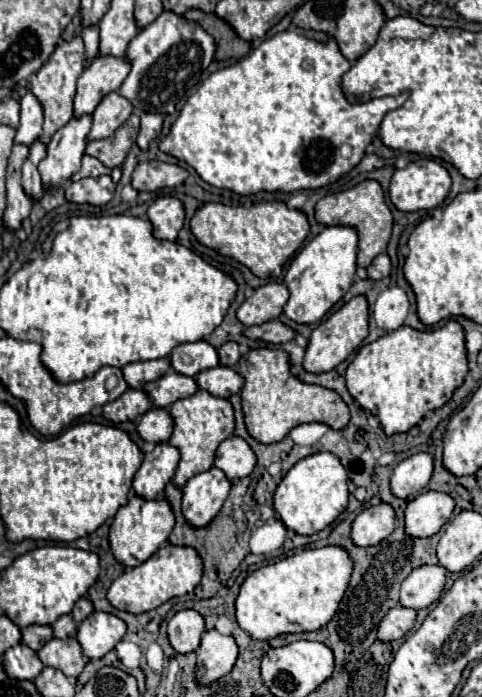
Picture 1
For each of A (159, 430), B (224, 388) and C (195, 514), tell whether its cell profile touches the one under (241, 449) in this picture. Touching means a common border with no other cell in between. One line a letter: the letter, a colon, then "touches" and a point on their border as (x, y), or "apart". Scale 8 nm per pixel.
A: apart
B: apart
C: touches (224, 472)

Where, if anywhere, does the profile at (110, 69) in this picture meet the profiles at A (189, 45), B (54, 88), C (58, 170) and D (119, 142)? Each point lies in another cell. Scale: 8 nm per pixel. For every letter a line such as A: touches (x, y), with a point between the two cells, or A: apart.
A: touches (127, 74)
B: touches (75, 93)
C: touches (82, 115)
D: apart

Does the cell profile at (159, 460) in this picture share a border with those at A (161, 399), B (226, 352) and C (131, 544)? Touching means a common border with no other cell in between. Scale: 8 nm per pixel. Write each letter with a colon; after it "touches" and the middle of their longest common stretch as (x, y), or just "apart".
A: apart
B: apart
C: touches (146, 498)

